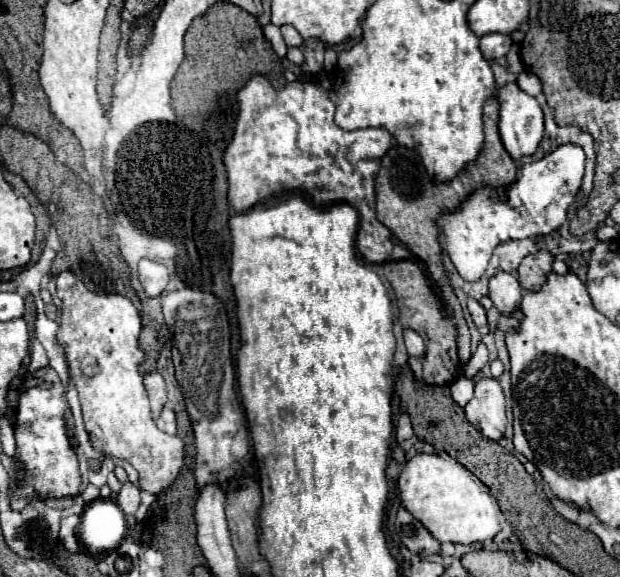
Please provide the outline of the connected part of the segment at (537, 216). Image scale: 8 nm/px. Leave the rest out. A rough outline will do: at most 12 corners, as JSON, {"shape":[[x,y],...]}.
{"shape":[[558,146],[506,186],[438,216],[444,250],[476,282],[498,244],[556,232],[584,176]]}

